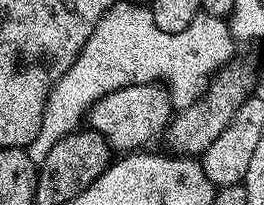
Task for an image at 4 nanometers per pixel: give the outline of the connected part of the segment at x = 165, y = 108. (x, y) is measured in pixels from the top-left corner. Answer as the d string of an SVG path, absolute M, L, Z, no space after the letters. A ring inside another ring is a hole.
M153 83L131 85L98 99L88 110L86 121L95 133L106 139L113 151L140 151L147 146L144 145L147 141L163 134L173 116L172 96L163 84Z

